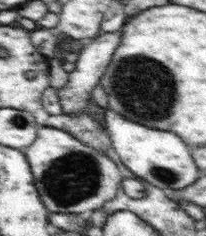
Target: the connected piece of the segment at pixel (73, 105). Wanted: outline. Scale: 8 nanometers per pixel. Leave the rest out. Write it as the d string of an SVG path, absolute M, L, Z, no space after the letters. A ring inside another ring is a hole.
M120 30L100 33L92 40L85 41L74 62L75 70L69 72L69 82L59 89L59 103L65 115L96 111L89 104L91 92L105 74L120 42Z

